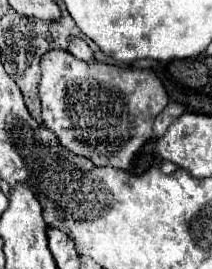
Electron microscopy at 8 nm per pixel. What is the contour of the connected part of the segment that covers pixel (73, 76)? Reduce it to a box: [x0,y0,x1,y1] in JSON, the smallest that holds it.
[39,50,167,170]

